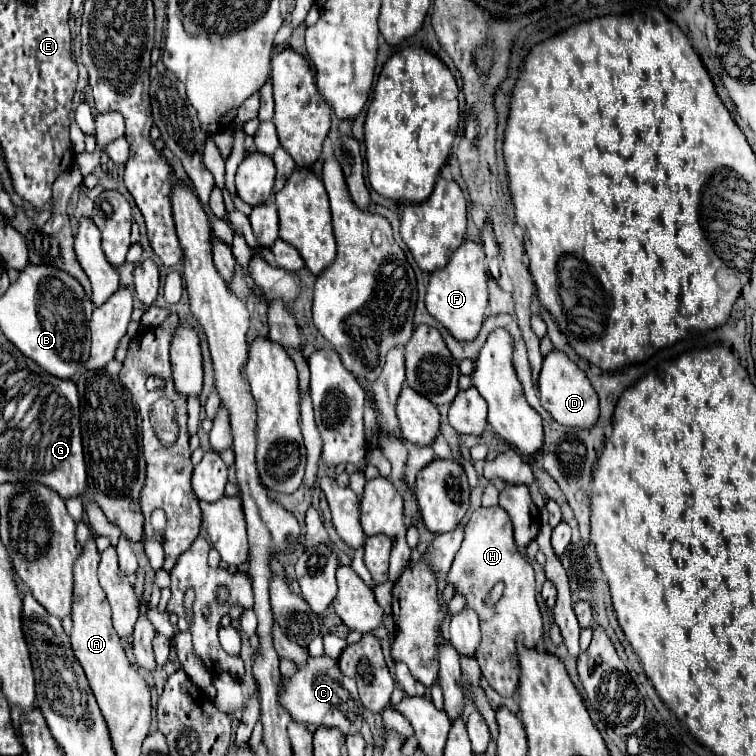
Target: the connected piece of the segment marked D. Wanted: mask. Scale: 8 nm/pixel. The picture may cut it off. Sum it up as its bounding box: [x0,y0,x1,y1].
[538,351,598,427]

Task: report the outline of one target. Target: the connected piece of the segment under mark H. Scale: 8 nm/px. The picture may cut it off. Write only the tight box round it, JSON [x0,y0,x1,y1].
[448,505,542,697]

